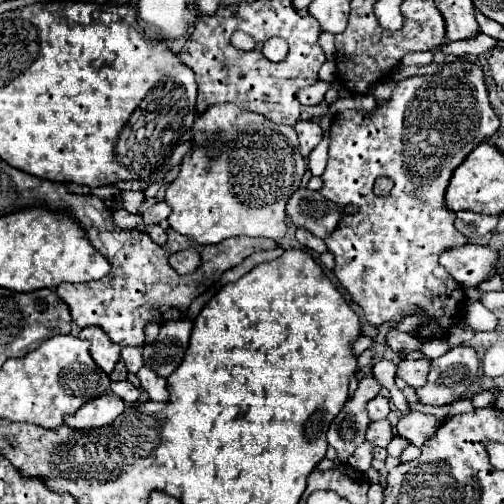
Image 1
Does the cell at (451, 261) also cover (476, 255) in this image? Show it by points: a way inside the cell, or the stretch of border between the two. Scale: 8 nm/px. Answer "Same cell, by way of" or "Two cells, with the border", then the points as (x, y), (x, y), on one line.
Same cell, by way of (461, 254)

